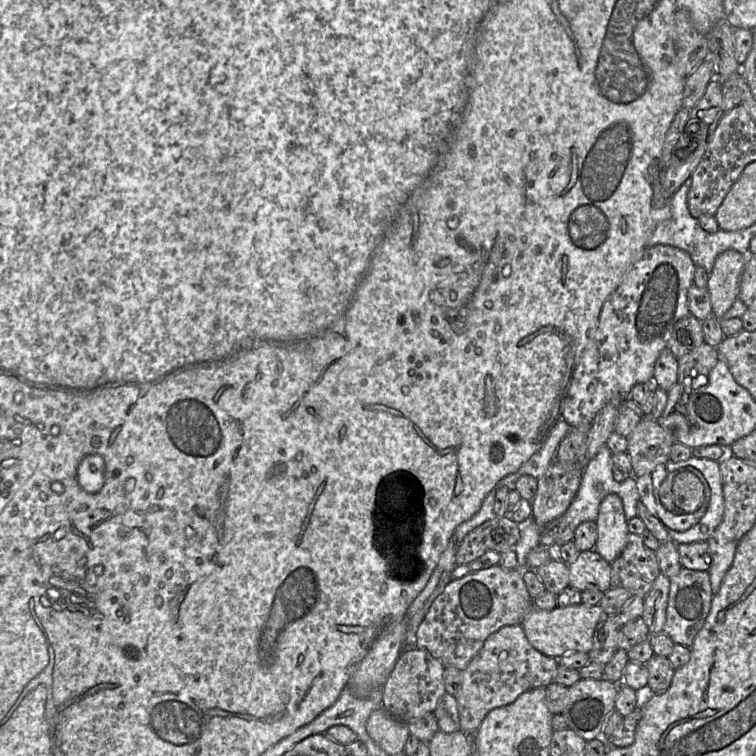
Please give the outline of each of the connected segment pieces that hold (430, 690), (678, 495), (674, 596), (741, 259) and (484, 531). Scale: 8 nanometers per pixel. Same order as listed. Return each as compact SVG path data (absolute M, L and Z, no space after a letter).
M415 646L404 649L382 689L382 707L391 716L404 722L433 713L446 693L444 668L445 666L425 649Z
M680 472L673 482L673 499L677 507L685 513L697 511L704 500L704 486L693 473Z
M682 567L677 575L669 579L670 590L663 632L667 633L675 644L691 647L711 609L713 593L709 573Z
M726 250L718 255L709 274L712 313L720 320L738 299L746 257L738 251Z
M509 515L494 516L464 537L456 553L456 564L468 564L488 551L513 549L519 539L518 523Z

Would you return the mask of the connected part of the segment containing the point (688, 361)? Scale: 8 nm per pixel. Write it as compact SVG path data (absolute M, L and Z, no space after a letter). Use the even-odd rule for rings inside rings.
M704 342L678 359L678 382L685 389L697 390L709 382L710 371L720 360L717 347Z

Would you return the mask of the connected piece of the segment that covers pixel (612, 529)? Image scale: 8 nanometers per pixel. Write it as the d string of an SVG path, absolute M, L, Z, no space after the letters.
M616 493L608 494L600 504L596 520L598 537L594 550L612 563L624 550L630 533L622 499Z

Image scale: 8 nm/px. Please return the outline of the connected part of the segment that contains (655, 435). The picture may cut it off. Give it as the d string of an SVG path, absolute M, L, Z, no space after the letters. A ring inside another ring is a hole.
M644 416L626 438L632 475L636 478L651 474L658 465L669 462L672 446L676 443L672 432L649 416Z

